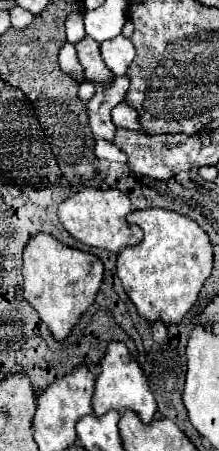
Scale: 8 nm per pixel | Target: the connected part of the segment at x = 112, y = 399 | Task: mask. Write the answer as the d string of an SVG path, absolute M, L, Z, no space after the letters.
M109 342L107 352L101 360L101 372L95 380L95 392L93 392L93 412L97 416L109 412L109 410L133 410L139 414L139 418L149 424L155 418L157 402L151 394L151 388L147 384L147 378L141 370L141 366L131 356L129 348L123 342Z

